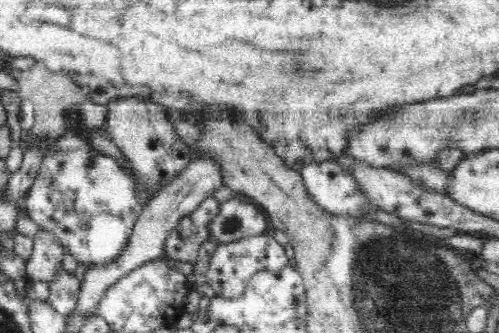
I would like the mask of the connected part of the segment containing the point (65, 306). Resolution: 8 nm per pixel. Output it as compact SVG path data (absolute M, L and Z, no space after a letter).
M64 269L60 270L54 280L49 283L49 297L47 302L52 305L60 314L71 316L78 302L81 282Z

